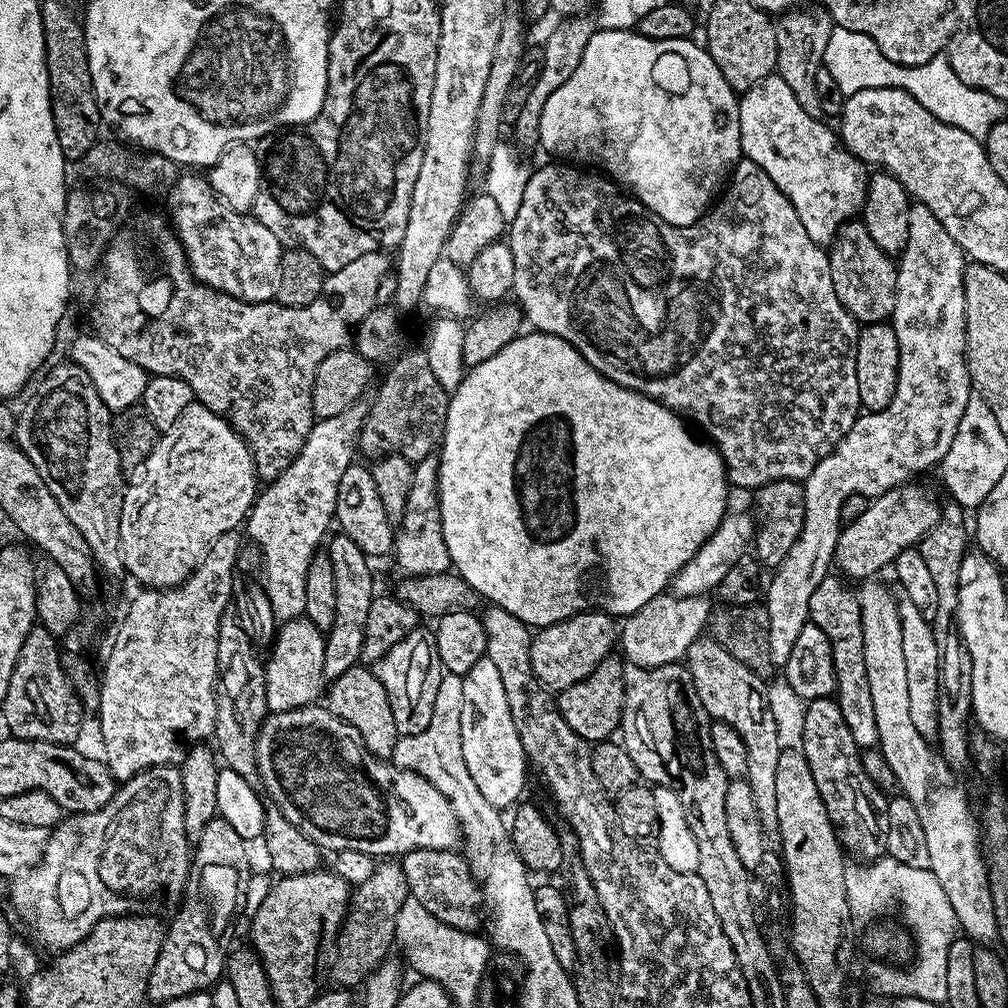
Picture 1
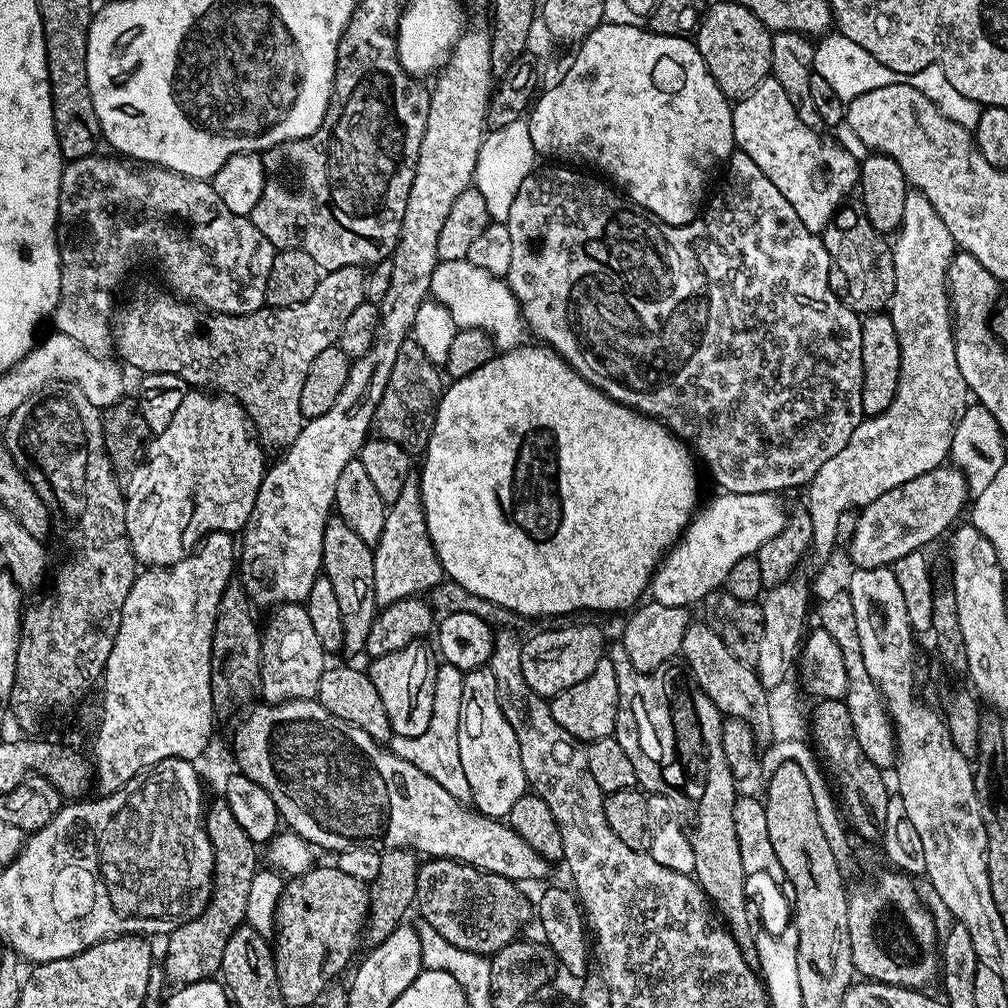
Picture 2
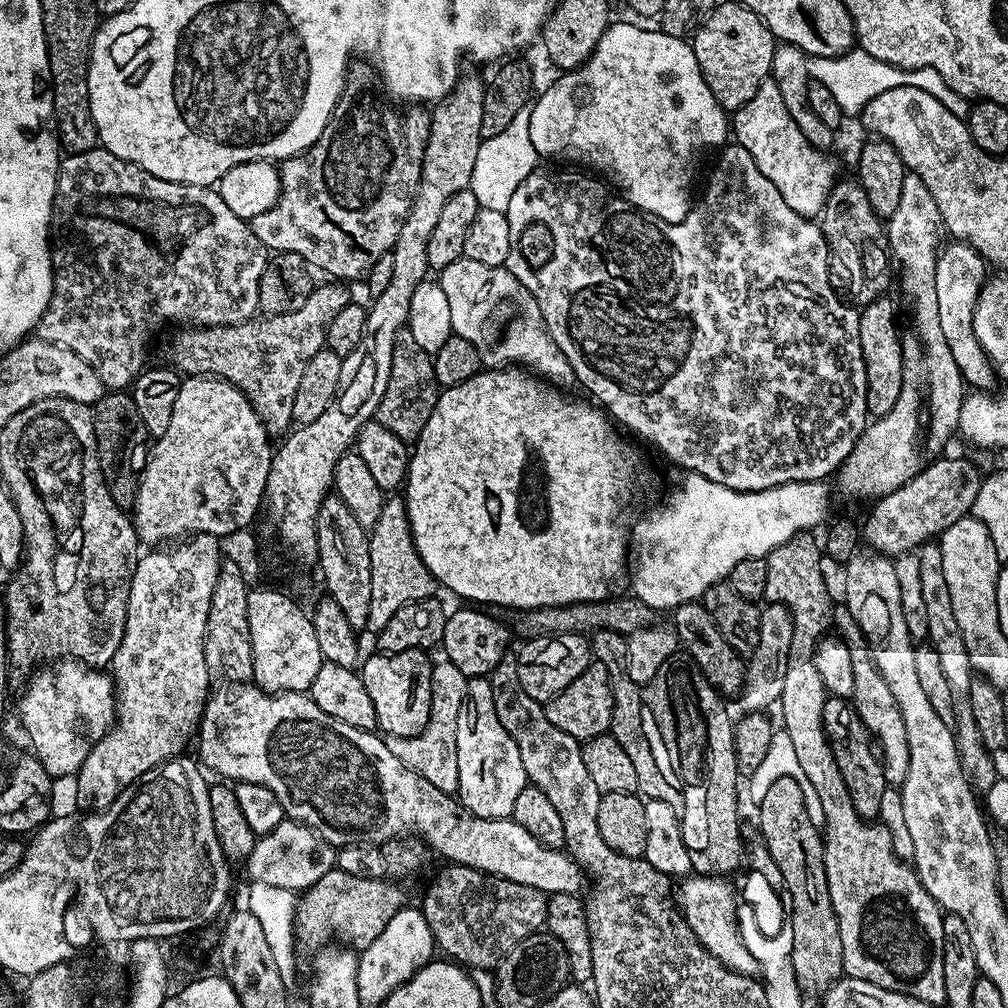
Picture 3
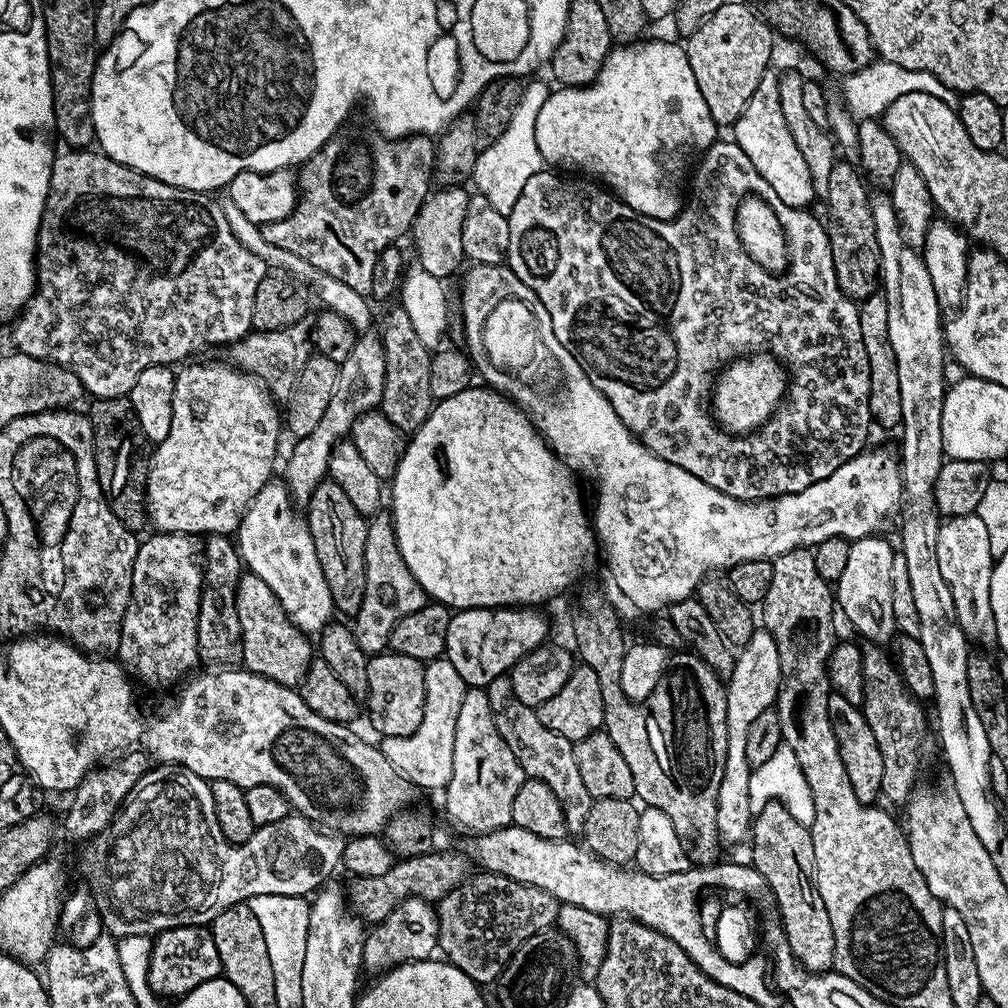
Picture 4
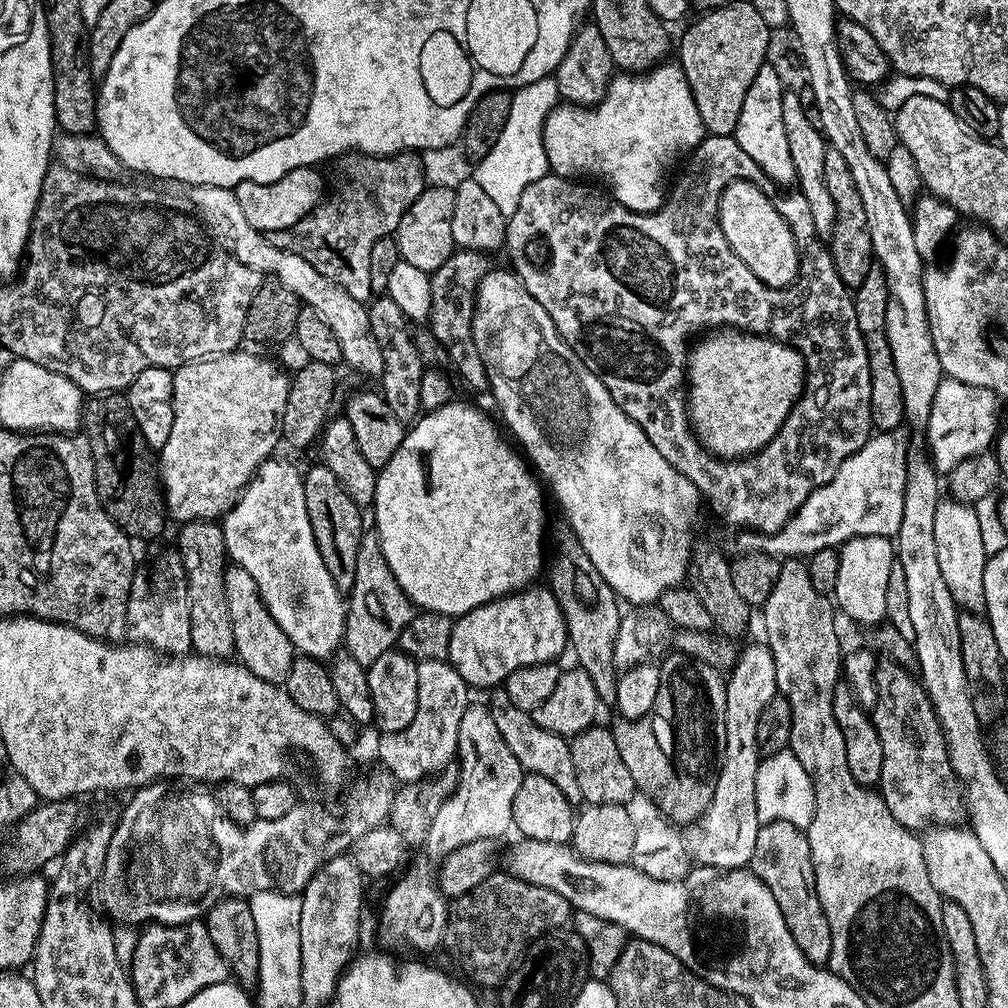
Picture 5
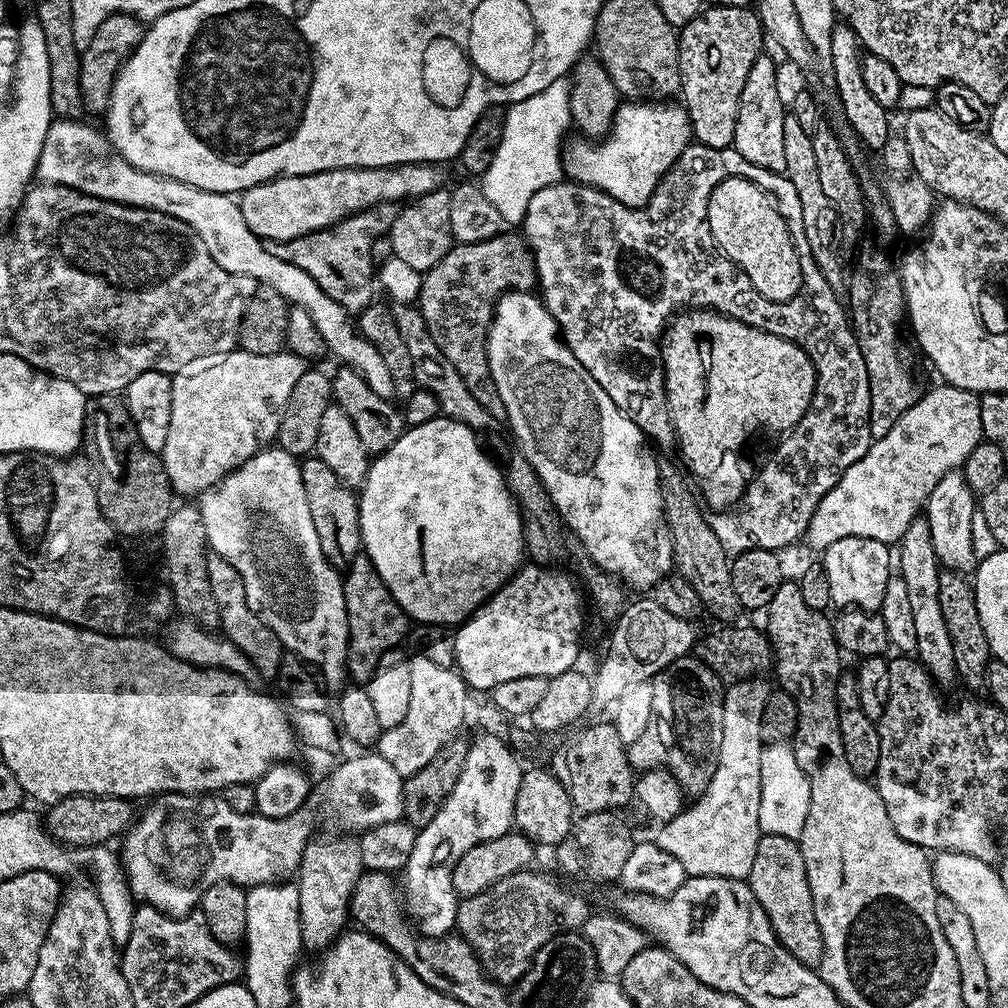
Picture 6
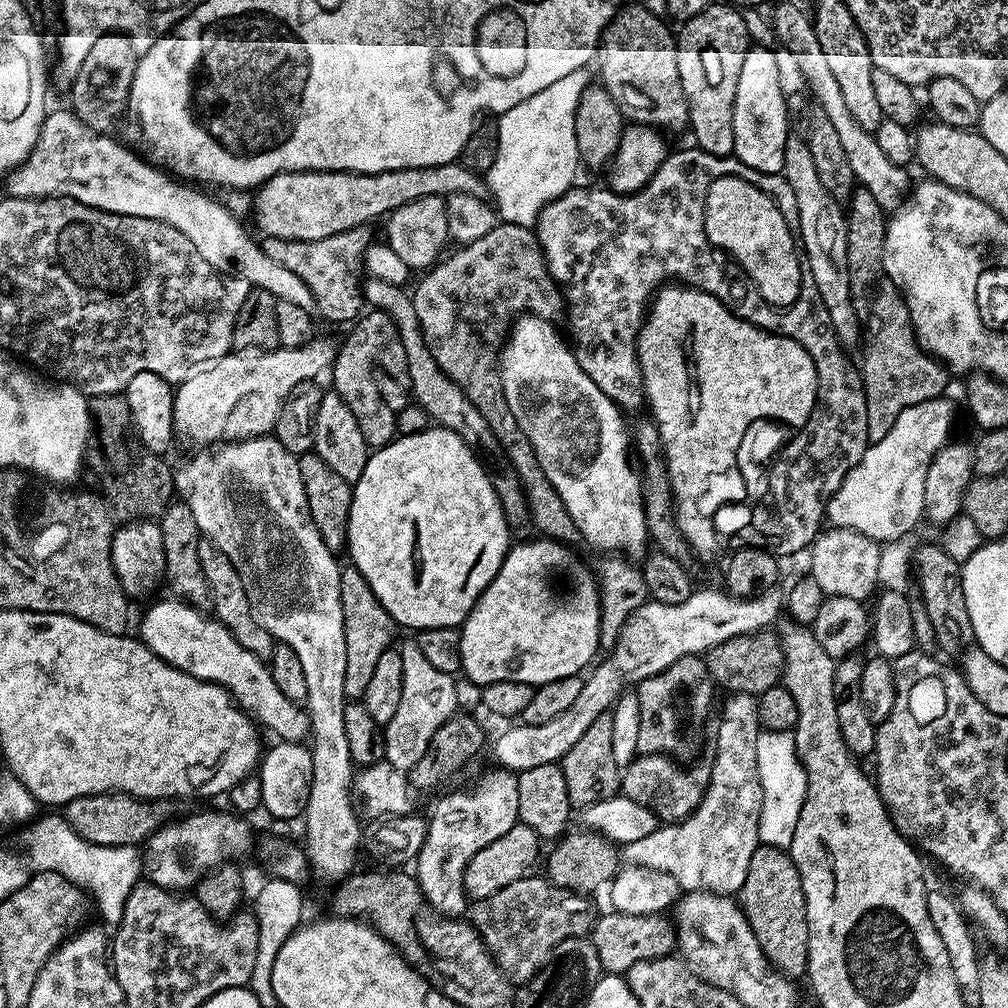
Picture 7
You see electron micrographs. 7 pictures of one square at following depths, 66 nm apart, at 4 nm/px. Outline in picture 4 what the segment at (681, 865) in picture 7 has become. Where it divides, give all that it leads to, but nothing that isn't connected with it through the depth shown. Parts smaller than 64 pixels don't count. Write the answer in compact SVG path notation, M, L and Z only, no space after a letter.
M758 630L746 642L736 656L736 669L726 680L726 766L722 776L722 786L718 794L718 822L720 823L720 834L725 841L736 844L739 840L747 841L750 836L750 829L754 815L750 810L749 785L753 768L749 766L746 758L746 742L750 738L750 725L754 718L762 714L762 710L773 707L776 702L776 695L780 693L780 675L782 666L778 658L778 646L771 632Z

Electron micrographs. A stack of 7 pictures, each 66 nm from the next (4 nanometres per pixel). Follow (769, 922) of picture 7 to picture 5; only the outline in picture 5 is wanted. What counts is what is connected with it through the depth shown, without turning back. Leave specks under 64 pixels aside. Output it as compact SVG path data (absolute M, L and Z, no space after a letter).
M786 821L761 823L758 842L754 842L750 871L764 883L770 894L774 894L778 910L782 910L782 918L786 918L786 926L790 934L794 934L794 942L798 942L798 950L802 950L811 964L827 965L830 958L830 926L826 922L822 902L818 902L807 831Z

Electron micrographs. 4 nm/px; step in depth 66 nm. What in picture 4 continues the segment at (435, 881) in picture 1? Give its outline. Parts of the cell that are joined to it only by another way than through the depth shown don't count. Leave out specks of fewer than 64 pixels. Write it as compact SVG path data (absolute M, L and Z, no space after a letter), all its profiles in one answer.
M479 871L437 901L437 949L449 964L458 966L481 986L495 983L502 970L530 937L553 927L560 902L546 890L516 882L497 872Z

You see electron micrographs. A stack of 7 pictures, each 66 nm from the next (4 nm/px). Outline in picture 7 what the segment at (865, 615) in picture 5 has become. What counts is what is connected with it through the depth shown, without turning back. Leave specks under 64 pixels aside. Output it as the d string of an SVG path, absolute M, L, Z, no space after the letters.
M829 527L821 531L810 545L810 553L812 552L810 574L814 582L822 586L825 597L841 596L861 602L867 601L867 596L871 597L879 585L880 550L881 545L877 541L866 538L854 530Z

